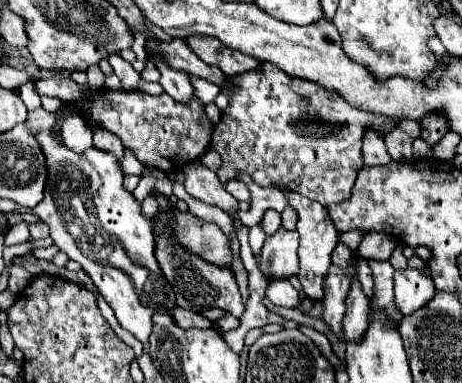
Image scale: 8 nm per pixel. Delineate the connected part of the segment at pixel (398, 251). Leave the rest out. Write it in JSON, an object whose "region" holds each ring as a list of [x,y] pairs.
{"region":[[[397,243],[397,247],[395,247],[395,251],[391,253],[391,257],[389,257],[389,261],[391,261],[391,265],[395,267],[395,269],[403,269],[403,267],[407,267],[407,259],[405,259],[405,255],[403,255],[403,243]]]}

